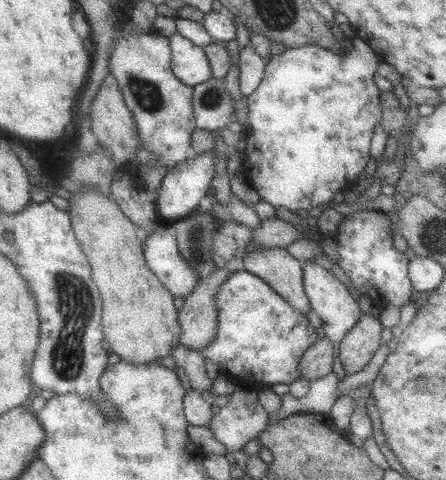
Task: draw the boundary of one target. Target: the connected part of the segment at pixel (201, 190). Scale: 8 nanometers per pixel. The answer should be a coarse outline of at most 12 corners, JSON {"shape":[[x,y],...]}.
{"shape":[[214,151],[166,172],[153,196],[162,220],[182,220],[212,188]]}

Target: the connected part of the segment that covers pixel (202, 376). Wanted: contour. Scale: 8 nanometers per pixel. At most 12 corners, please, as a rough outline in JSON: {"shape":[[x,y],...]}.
{"shape":[[178,344],[171,355],[190,378],[190,386],[211,404],[224,406],[230,395],[212,393],[206,373],[198,350]]}

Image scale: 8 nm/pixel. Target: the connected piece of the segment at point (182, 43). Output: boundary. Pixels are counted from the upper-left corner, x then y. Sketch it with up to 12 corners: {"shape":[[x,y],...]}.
{"shape":[[169,37],[173,74],[192,88],[213,78],[204,47]]}

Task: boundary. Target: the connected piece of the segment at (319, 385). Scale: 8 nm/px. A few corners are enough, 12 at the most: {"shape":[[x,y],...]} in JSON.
{"shape":[[336,369],[310,383],[302,398],[286,393],[269,424],[299,412],[330,413],[338,399]]}

